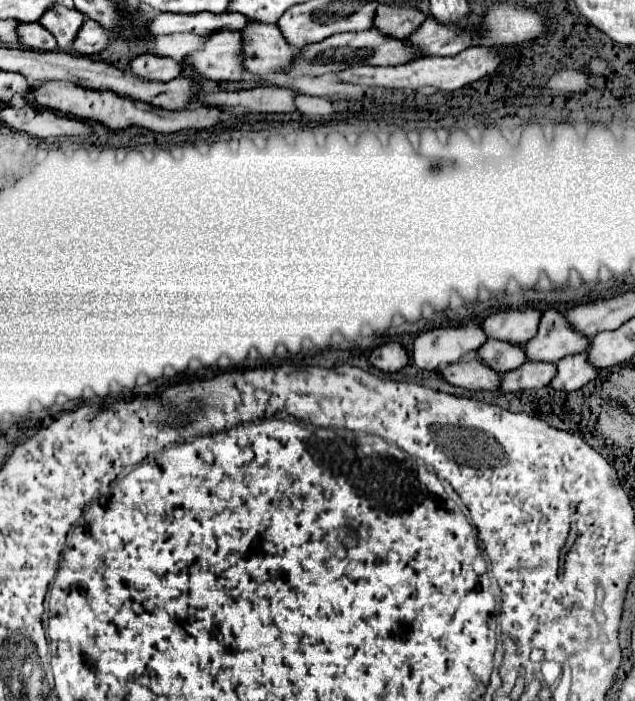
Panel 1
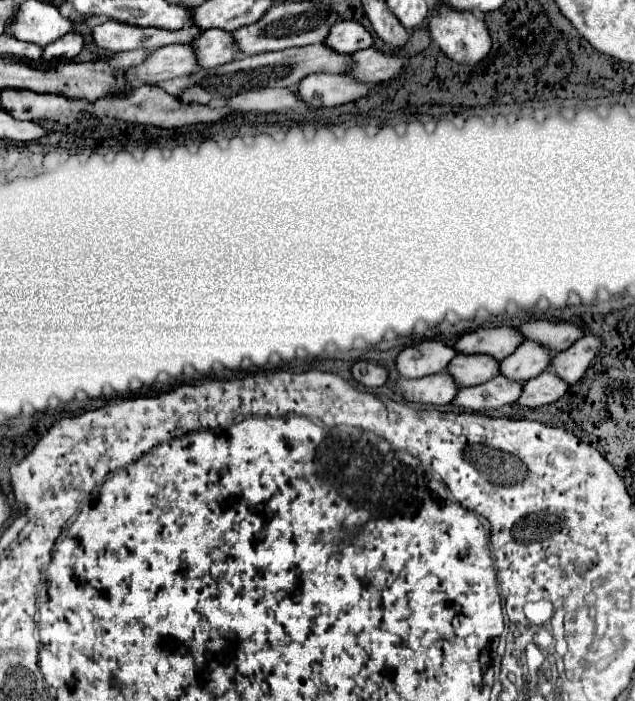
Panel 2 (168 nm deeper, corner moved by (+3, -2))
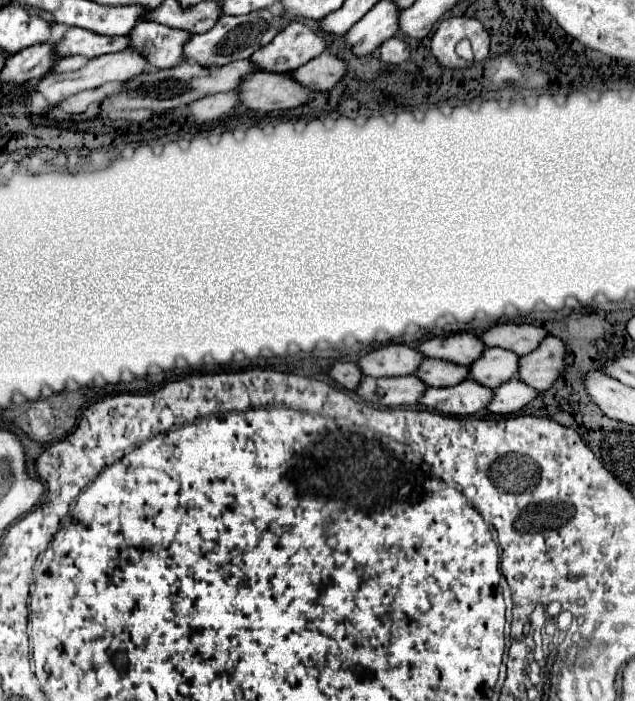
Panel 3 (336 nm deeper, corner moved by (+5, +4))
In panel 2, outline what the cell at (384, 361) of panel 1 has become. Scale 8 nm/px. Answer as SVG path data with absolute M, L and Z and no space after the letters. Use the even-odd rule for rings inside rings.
M357 361L351 371L353 371L353 377L365 387L381 387L389 379L389 371L383 365L373 361Z

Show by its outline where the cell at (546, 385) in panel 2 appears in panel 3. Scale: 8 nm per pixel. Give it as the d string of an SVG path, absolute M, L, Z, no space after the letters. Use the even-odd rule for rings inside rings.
M509 379L509 383L503 383L501 387L497 387L493 391L493 399L487 407L487 411L491 413L515 413L519 411L523 405L527 405L531 399L535 399L539 393L533 391L529 385L519 383L517 379Z

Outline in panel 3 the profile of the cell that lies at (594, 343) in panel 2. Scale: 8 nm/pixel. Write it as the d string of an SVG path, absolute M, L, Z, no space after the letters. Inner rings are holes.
M547 335L543 343L535 351L531 351L525 357L519 357L519 371L517 379L535 391L543 393L547 391L563 371L565 363L565 345L561 339Z

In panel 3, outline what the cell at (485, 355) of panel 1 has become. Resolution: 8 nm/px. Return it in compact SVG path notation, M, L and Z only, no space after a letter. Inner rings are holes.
M437 359L421 361L421 367L413 375L417 375L427 387L451 387L467 379L469 367L457 367L455 363L445 363Z

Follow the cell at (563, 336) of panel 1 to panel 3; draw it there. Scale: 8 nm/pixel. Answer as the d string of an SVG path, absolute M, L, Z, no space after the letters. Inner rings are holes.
M493 347L481 353L481 359L475 359L469 365L469 379L481 383L483 387L497 389L501 383L517 375L517 355L511 351Z

